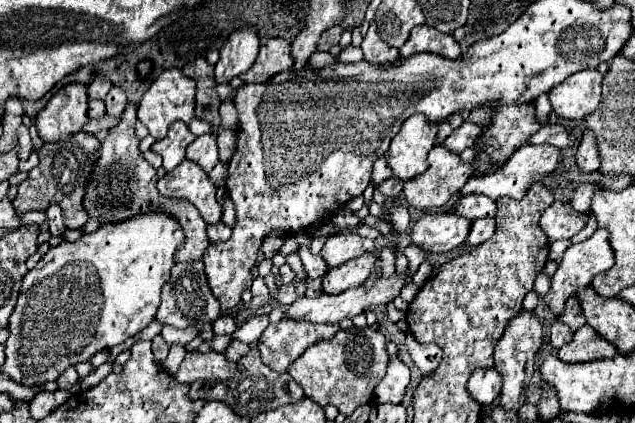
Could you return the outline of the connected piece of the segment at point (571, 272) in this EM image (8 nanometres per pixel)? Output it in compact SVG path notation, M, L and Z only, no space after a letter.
M597 230L593 234L593 238L581 242L581 244L573 244L571 248L567 248L567 252L563 254L563 260L561 260L557 272L551 278L551 290L549 290L547 296L543 296L543 302L549 306L549 310L555 316L561 316L567 298L571 298L573 294L583 290L585 286L589 286L591 280L597 274L609 270L613 266L613 262L615 262L615 258L613 258L613 252L611 252L611 246L609 246L609 238L607 238L605 230Z

